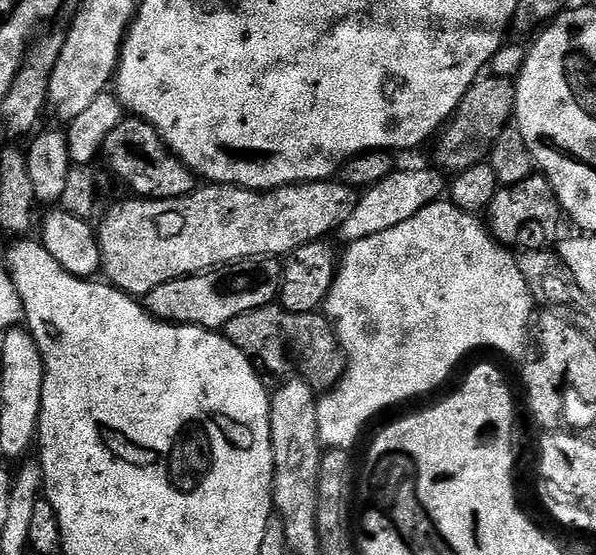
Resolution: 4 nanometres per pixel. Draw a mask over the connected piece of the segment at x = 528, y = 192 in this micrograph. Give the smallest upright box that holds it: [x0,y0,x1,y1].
[487,175,563,247]

